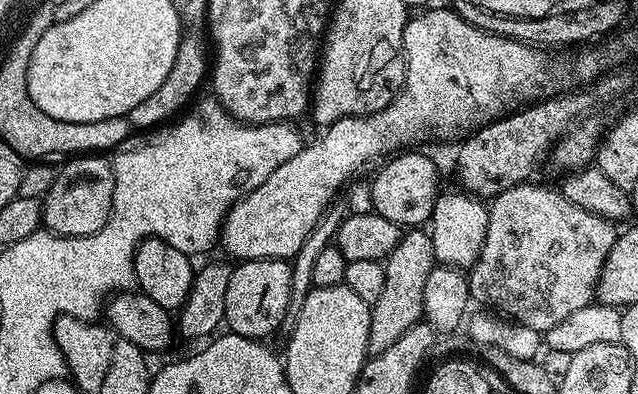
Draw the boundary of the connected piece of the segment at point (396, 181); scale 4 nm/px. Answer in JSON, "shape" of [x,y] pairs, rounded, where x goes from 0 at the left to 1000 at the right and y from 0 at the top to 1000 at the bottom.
{"shape":[[[646,381],[616,393],[610,416],[597,414],[596,439],[580,457],[583,536],[591,538],[599,553],[611,553],[611,563],[627,571],[633,584],[646,584],[676,561],[683,503],[693,477],[682,411],[658,386],[639,383]]]}

